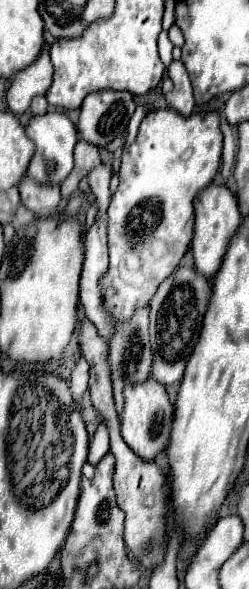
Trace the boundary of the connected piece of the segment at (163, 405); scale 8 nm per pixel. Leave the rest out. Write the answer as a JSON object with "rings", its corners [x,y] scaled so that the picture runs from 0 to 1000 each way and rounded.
{"rings":[[[610,638],[570,652],[514,652],[498,659],[498,696],[482,703],[482,737],[498,750],[546,767],[546,774],[578,781],[618,781],[643,767],[659,767],[683,730],[691,730],[691,703],[699,693],[675,679],[675,669],[651,652],[610,645]]]}

